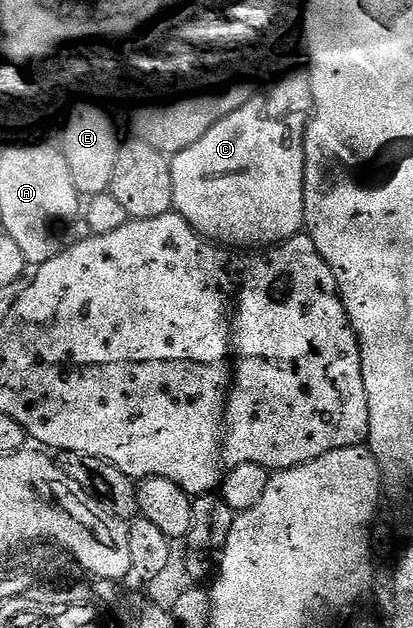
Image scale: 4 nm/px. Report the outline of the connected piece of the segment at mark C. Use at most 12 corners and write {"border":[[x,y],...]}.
{"border":[[253,95],[166,162],[170,208],[220,246],[304,206],[299,114]]}

